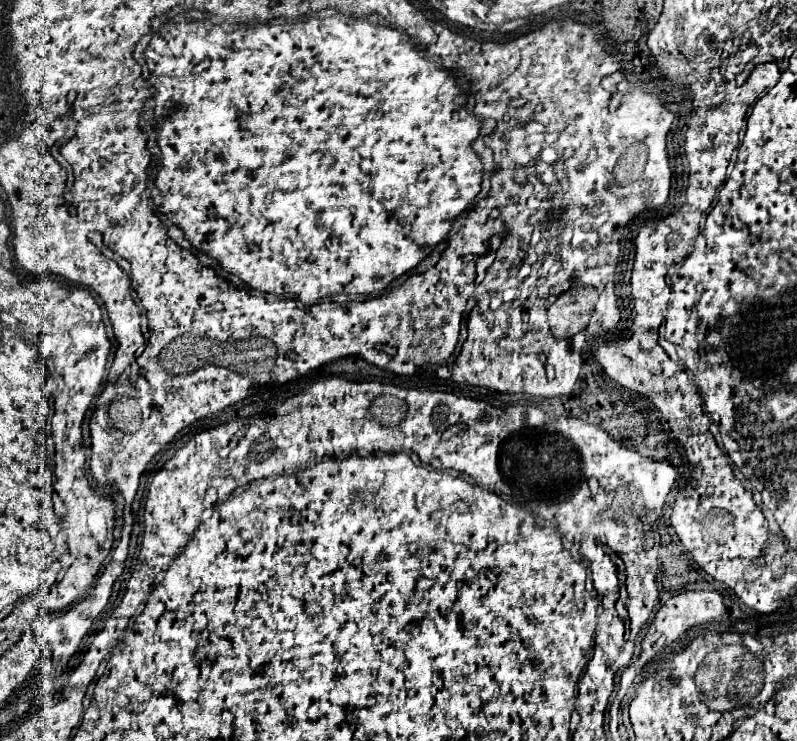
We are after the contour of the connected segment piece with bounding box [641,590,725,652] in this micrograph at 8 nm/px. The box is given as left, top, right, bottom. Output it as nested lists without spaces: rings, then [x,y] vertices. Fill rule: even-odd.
[[[705,590],[705,592],[683,592],[683,594],[677,594],[671,600],[667,600],[659,608],[659,612],[655,614],[655,620],[649,626],[649,632],[643,636],[641,652],[655,652],[653,646],[657,646],[659,640],[665,638],[667,642],[675,642],[689,628],[705,624],[705,622],[711,622],[711,620],[719,618],[723,612],[725,612],[725,606],[723,606],[723,596],[719,592]]]

